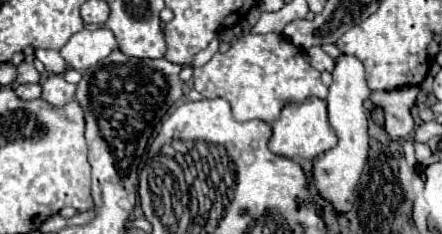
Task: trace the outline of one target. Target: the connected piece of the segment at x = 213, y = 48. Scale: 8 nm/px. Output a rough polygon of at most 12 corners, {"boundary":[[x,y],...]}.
{"boundary":[[219,37],[195,55],[193,65],[205,65],[219,49]]}

